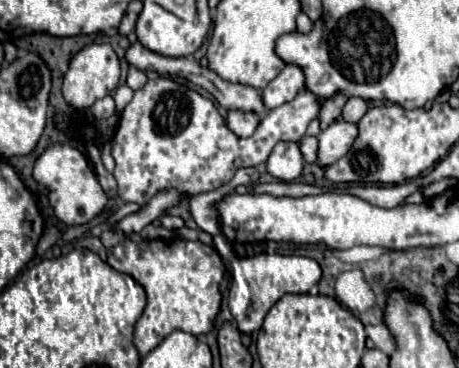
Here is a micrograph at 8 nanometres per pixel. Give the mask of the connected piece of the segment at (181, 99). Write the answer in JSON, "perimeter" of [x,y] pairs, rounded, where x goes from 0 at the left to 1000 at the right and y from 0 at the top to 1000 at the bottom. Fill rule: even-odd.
{"perimeter":[[[344,207],[336,217],[322,217],[314,228],[314,239],[292,250],[292,266],[261,310],[257,364],[248,364],[248,375],[244,375],[244,418],[253,435],[253,457],[244,473],[257,495],[257,533],[270,549],[296,549],[309,560],[309,554],[327,549],[327,538],[344,516],[362,516],[370,505],[397,505],[397,516],[405,516],[414,533],[471,516],[471,511],[497,500],[523,451],[536,457],[536,451],[562,451],[566,440],[580,440],[593,402],[601,397],[601,386],[610,386],[610,380],[649,386],[662,370],[671,337],[684,321],[693,321],[697,293],[702,293],[702,277],[688,266],[688,255],[680,255],[675,245],[662,239],[636,277],[623,277],[623,283],[588,299],[571,321],[553,370],[532,380],[532,375],[519,375],[497,348],[492,326],[479,315],[479,304],[462,283],[462,272],[444,266],[440,255],[431,255],[427,245],[414,245],[401,228],[388,228],[375,212]]]}

